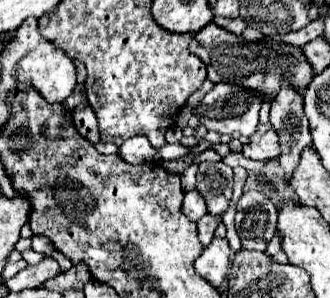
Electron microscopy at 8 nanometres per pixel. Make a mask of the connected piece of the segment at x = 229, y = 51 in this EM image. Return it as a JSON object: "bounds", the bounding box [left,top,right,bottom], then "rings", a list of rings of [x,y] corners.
{"bounds":[190,22,314,100],"rings":[[[210,22],[206,28],[202,28],[190,42],[190,52],[194,52],[208,68],[208,80],[214,84],[230,82],[238,84],[242,88],[254,90],[262,94],[262,100],[274,100],[282,80],[286,80],[292,88],[298,92],[304,92],[306,86],[314,78],[314,70],[308,62],[308,58],[302,54],[302,48],[296,48],[292,44],[278,42],[274,38],[262,38],[258,42],[246,42],[242,36],[236,36],[214,22]]]}

